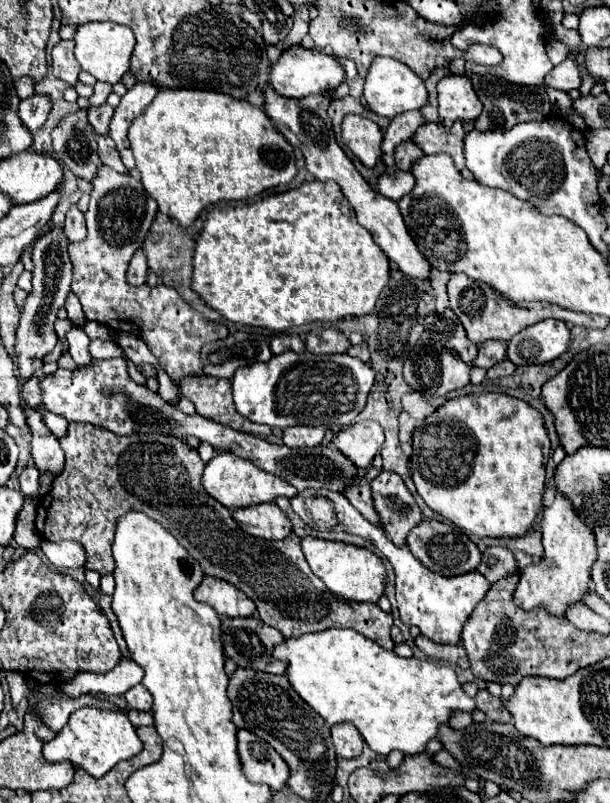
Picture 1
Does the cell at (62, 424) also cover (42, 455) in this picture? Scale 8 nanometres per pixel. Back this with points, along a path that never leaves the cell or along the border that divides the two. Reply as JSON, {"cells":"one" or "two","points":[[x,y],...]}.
{"cells":"two","points":[[35,409],[42,416],[43,422],[50,429],[50,432],[59,440]]}

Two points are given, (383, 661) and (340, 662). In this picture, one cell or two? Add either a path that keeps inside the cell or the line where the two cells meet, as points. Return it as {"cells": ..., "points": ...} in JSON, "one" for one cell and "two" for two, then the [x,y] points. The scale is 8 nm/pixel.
{"cells":"one","points":[[362,663]]}

